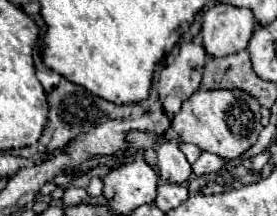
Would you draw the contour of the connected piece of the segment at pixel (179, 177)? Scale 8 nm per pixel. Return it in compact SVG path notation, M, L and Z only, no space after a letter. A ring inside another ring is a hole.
M179 137L165 139L157 147L157 169L169 183L185 183L191 175L191 165L179 149Z

